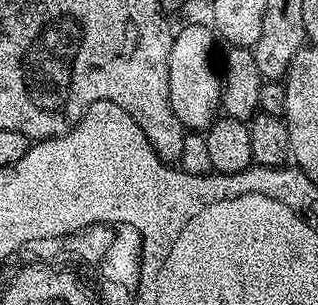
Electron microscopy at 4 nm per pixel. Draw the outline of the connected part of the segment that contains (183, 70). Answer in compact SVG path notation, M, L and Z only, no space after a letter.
M189 24L185 29L178 31L173 37L171 46L171 62L169 63L169 93L171 94L171 110L175 110L175 118L187 130L204 133L217 119L222 111L221 85L222 73L213 65L213 40L215 32L212 27L204 28L201 24Z

